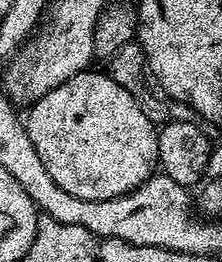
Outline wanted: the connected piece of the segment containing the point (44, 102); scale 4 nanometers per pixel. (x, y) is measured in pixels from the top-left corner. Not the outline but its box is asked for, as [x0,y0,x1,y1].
[24,70,158,201]

